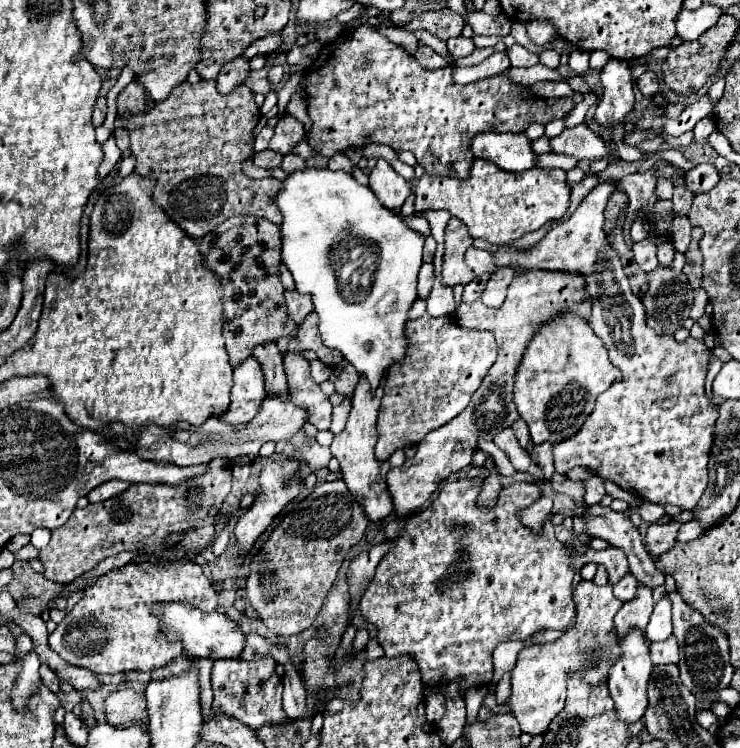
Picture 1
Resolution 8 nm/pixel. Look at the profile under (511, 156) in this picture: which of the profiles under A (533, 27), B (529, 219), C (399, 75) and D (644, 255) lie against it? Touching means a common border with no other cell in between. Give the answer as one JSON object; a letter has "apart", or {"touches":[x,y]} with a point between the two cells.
{"A":"apart","B":{"touches":[504,169]},"C":{"touches":[489,131]},"D":"apart"}

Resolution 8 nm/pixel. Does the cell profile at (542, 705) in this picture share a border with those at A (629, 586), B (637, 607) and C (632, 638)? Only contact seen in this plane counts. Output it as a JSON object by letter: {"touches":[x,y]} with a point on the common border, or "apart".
{"A":{"touches":[616,596]},"B":{"touches":[613,621]},"C":{"touches":[615,660]}}

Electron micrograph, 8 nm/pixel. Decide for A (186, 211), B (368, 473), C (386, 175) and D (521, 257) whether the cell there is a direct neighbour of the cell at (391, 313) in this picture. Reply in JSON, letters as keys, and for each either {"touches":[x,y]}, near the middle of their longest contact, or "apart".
{"A":{"touches":[276,203]},"B":{"touches":[369,383]},"C":{"touches":[379,199]},"D":"apart"}

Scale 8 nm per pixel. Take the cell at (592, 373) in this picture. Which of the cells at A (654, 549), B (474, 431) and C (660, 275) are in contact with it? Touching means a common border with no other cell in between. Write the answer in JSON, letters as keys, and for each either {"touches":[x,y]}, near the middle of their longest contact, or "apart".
{"A":"apart","B":{"touches":[527,348]},"C":"apart"}

